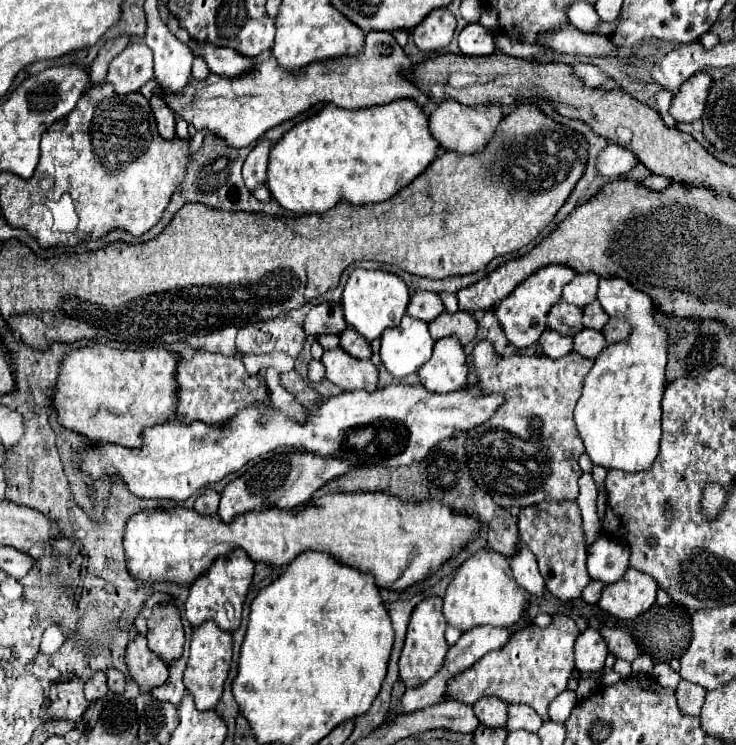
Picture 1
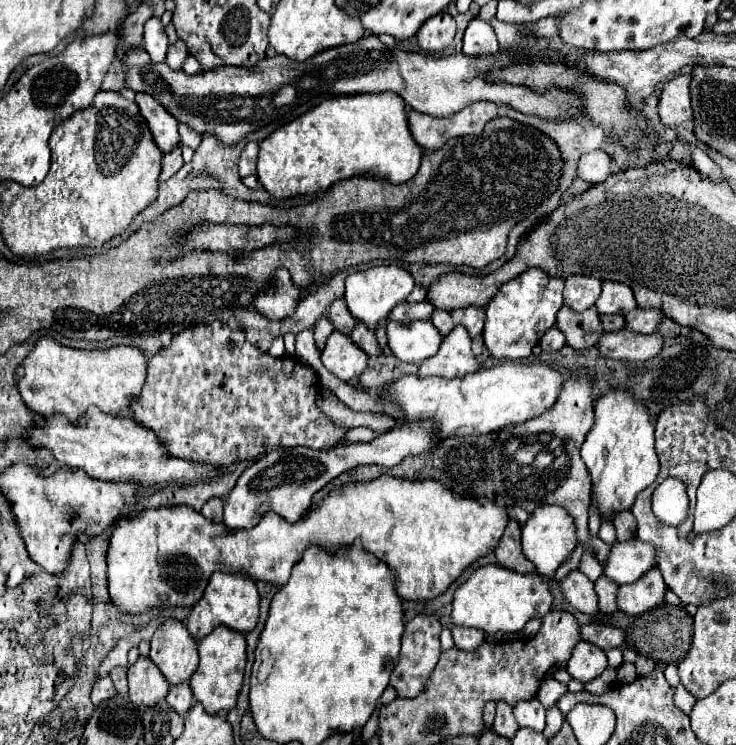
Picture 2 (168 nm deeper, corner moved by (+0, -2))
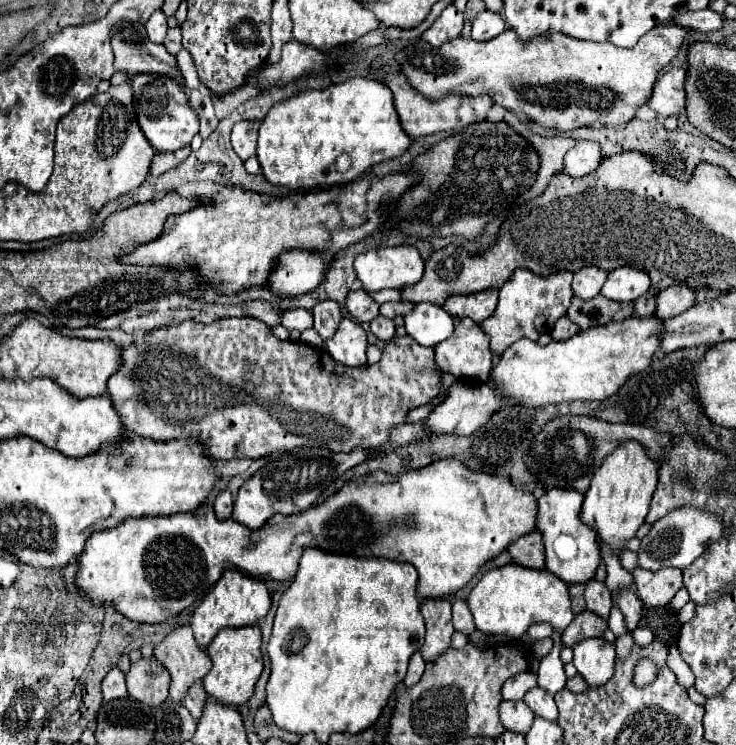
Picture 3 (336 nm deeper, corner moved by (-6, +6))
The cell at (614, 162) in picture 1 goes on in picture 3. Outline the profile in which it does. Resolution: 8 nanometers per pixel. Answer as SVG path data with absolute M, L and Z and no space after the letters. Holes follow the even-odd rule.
M580 142L566 154L564 172L570 176L586 176L596 172L602 160L604 158L596 142Z

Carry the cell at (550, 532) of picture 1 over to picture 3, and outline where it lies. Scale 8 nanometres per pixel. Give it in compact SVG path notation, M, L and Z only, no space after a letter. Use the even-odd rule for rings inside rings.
M592 578L588 584L586 584L586 608L594 614L598 614L600 618L608 620L608 614L610 614L610 608L612 608L612 600L610 600L610 590L606 586L606 582L600 582L596 578Z

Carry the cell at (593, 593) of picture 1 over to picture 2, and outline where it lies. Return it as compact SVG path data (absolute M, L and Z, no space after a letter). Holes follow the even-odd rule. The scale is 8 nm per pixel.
M600 576L600 578L596 580L596 594L598 594L600 612L604 612L604 614L614 614L614 612L618 612L616 592L618 592L618 584L616 584L614 580L608 580L606 576Z

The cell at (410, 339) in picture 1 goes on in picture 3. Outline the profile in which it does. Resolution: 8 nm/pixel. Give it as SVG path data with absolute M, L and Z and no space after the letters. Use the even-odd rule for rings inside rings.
M416 304L414 312L404 318L406 334L420 346L436 346L454 332L454 318L436 304Z

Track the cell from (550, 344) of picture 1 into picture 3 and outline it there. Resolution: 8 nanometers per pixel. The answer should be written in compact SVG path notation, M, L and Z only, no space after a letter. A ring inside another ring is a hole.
M562 316L562 318L554 324L550 336L552 336L552 340L560 342L560 340L568 340L568 338L572 338L572 336L578 334L578 332L580 332L580 328L578 328L574 322L570 322L566 316Z

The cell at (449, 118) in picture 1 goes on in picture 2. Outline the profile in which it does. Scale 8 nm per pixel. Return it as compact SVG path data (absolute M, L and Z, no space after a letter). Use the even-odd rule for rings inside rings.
M476 102L448 118L434 118L428 114L420 114L416 110L408 110L408 124L412 138L426 152L430 152L440 148L448 138L464 134L480 134L484 124L496 116L498 116L496 104Z

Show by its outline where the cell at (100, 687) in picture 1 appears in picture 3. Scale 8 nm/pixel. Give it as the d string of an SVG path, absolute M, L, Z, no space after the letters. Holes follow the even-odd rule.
M112 668L106 674L106 678L102 680L102 696L104 696L104 700L116 700L116 698L128 696L126 678L118 668Z

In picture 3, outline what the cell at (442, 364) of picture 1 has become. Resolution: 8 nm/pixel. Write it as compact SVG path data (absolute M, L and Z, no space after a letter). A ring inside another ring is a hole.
M460 318L454 326L454 334L434 346L434 360L442 372L452 374L458 380L488 380L492 368L492 352L482 328L470 318Z

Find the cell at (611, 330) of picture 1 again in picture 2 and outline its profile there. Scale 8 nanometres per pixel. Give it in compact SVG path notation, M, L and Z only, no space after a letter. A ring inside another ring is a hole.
M634 308L632 312L626 314L626 328L640 334L652 334L656 332L662 318L664 312L660 312L658 308Z

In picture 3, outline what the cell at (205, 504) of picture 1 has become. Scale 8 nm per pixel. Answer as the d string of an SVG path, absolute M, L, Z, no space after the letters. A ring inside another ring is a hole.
M222 490L218 496L216 496L216 500L214 500L214 512L216 512L216 518L222 518L222 520L226 520L226 518L230 518L230 514L232 514L232 494L228 492L228 490Z

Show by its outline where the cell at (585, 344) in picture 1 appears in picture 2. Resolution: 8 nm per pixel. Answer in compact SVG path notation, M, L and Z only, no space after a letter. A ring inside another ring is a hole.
M628 328L620 332L608 332L600 338L598 350L602 356L622 362L646 362L654 358L664 346L662 336L656 334L638 334Z

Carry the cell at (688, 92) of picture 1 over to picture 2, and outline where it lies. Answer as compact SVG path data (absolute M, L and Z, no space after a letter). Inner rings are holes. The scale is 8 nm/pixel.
M674 76L670 78L658 100L658 114L664 126L680 126L686 120L692 120L690 106L690 76Z

